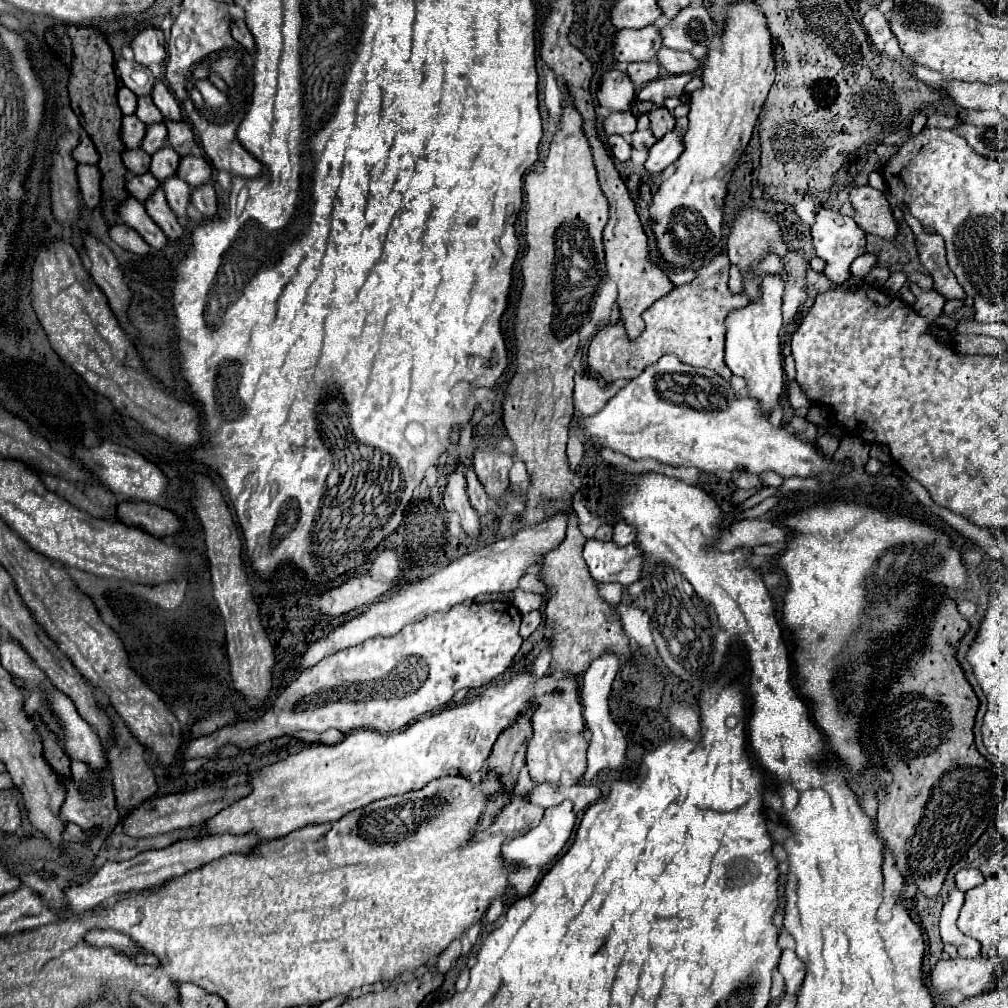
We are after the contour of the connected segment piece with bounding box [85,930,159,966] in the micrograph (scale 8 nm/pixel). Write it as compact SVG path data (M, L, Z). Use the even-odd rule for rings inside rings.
M91 930L85 940L89 944L97 944L97 946L113 946L121 952L129 952L129 956L133 956L139 964L151 964L151 966L157 966L157 958L151 956L151 954L145 954L145 952L139 952L139 948L135 948L135 944L121 932L115 932L115 930Z

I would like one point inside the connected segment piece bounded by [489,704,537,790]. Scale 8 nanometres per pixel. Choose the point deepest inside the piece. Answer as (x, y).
(508, 756)

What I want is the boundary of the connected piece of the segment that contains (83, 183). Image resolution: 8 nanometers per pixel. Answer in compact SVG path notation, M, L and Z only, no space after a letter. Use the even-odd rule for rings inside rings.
M79 164L77 166L77 176L79 176L79 186L81 186L81 194L83 194L83 202L89 210L93 210L99 200L101 200L101 174L97 166L87 166L87 164Z

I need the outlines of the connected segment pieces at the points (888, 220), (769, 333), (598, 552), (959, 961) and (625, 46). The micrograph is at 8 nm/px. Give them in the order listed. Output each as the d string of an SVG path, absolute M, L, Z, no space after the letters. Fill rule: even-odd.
M869 184L853 186L849 188L849 200L855 212L853 220L865 232L879 238L893 238L897 234L897 222L893 220L881 190L871 188Z
M767 274L763 276L759 288L759 300L749 302L743 308L731 310L725 320L725 362L735 376L743 376L747 380L747 394L761 400L761 408L765 408L765 412L771 412L779 404L779 394L783 390L783 358L779 330L783 326L781 302L785 282L777 274Z
M599 540L585 542L583 560L595 582L619 582L623 586L629 586L639 578L643 564L637 544L619 548L613 542Z
M949 958L939 960L931 968L931 988L937 992L957 988L963 996L977 996L981 992L995 988L995 976L1001 972L1003 964L999 958Z
M655 24L639 30L619 30L615 38L615 58L625 64L655 60L655 52L661 46L661 34Z

